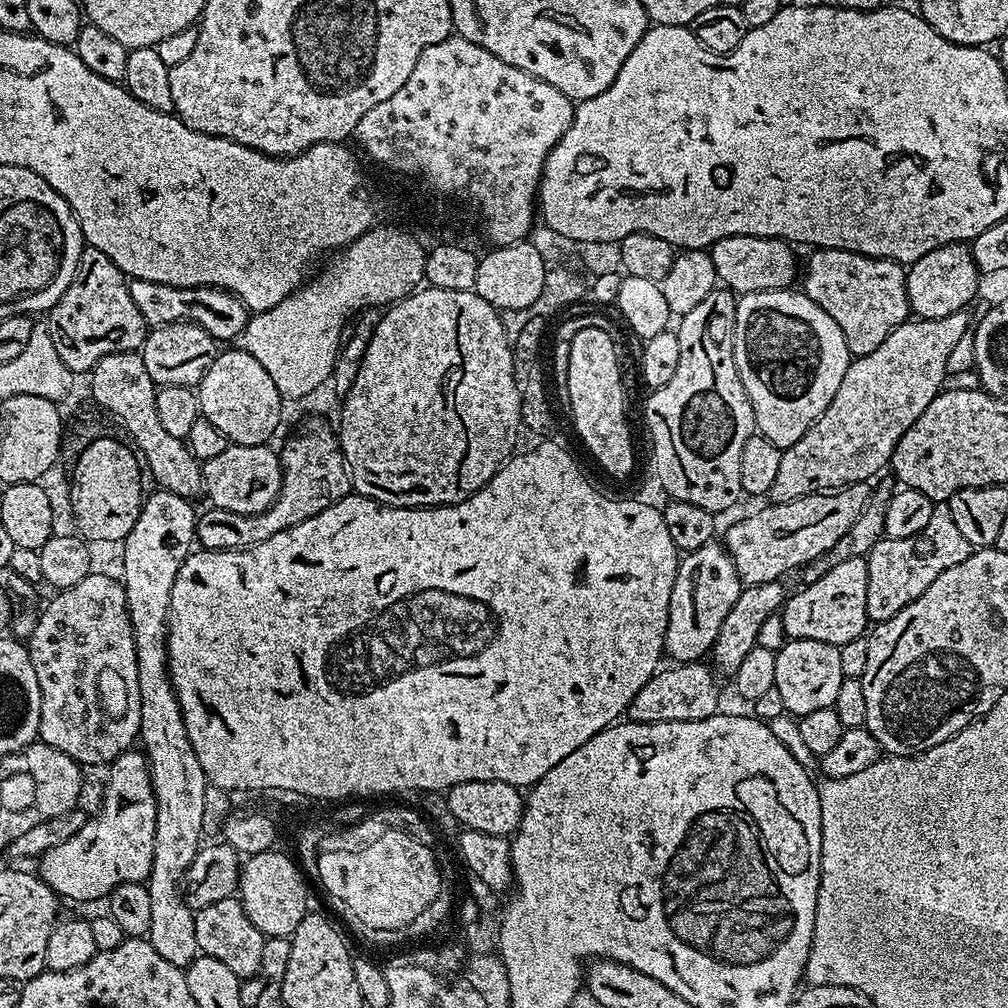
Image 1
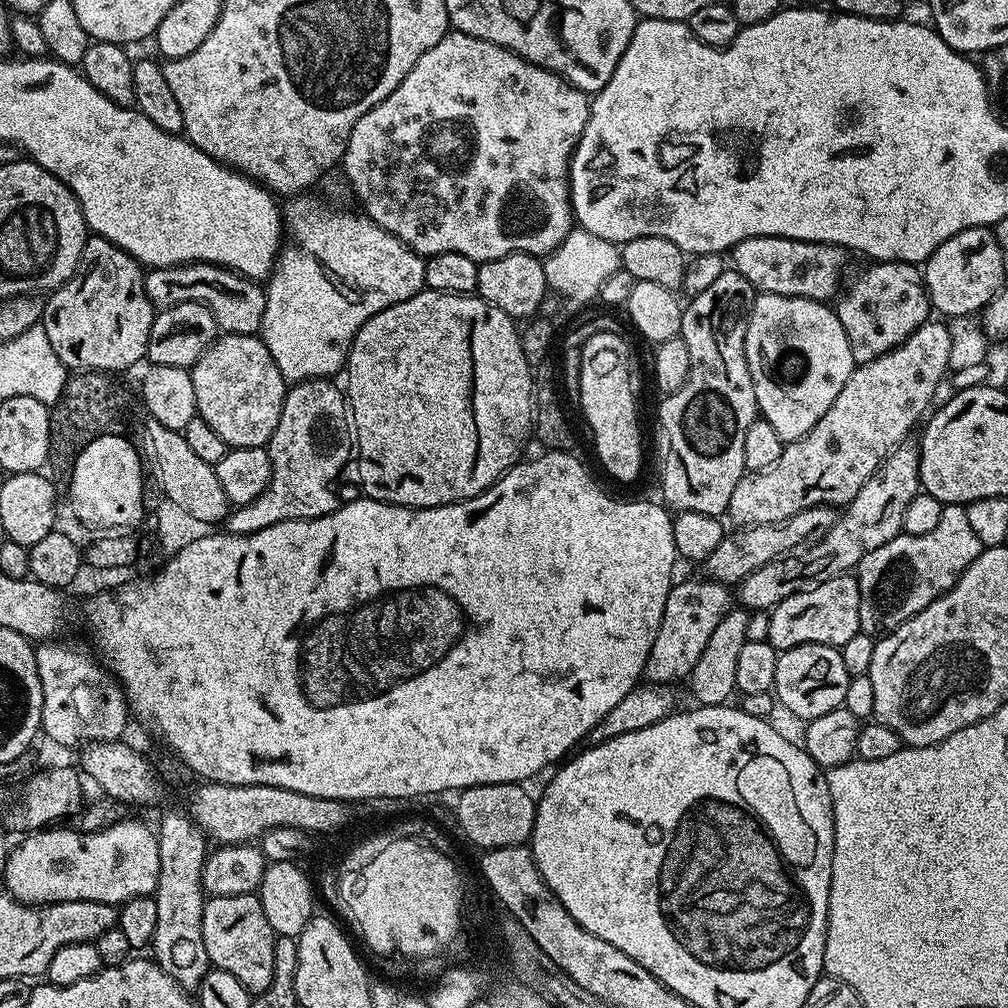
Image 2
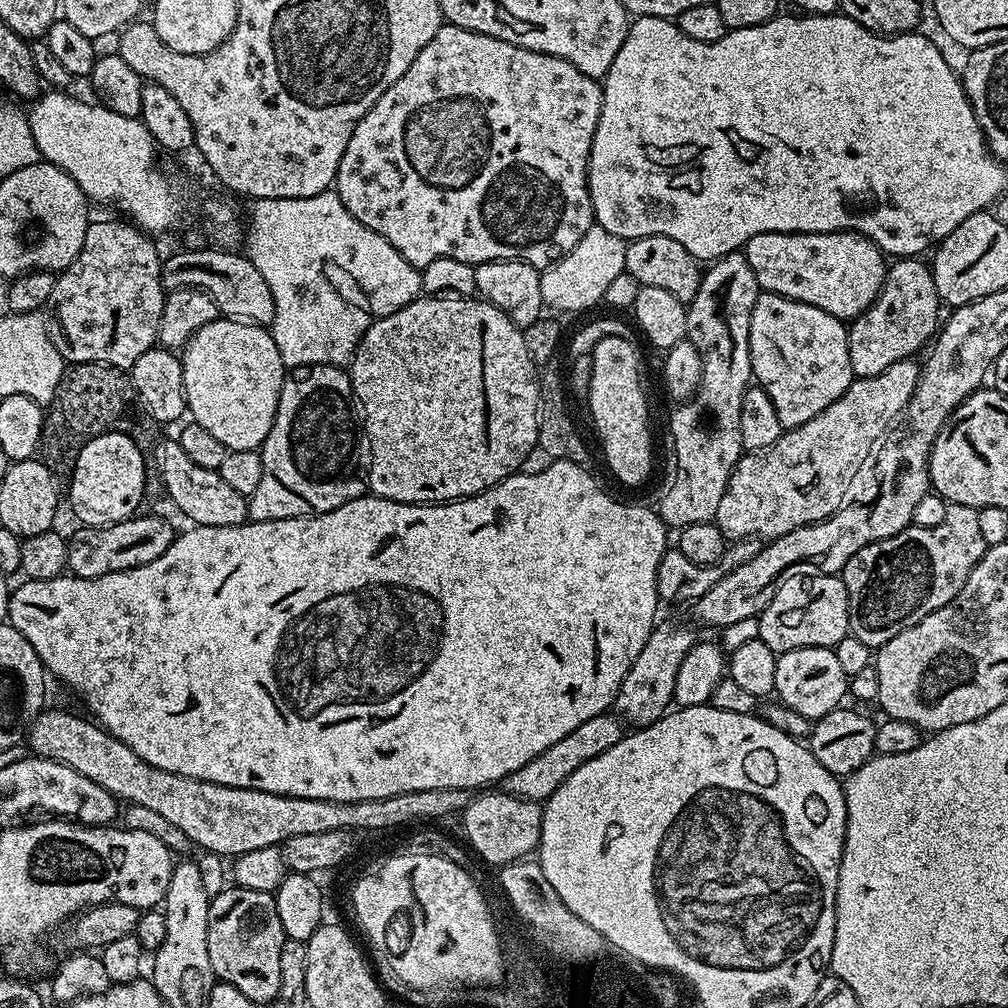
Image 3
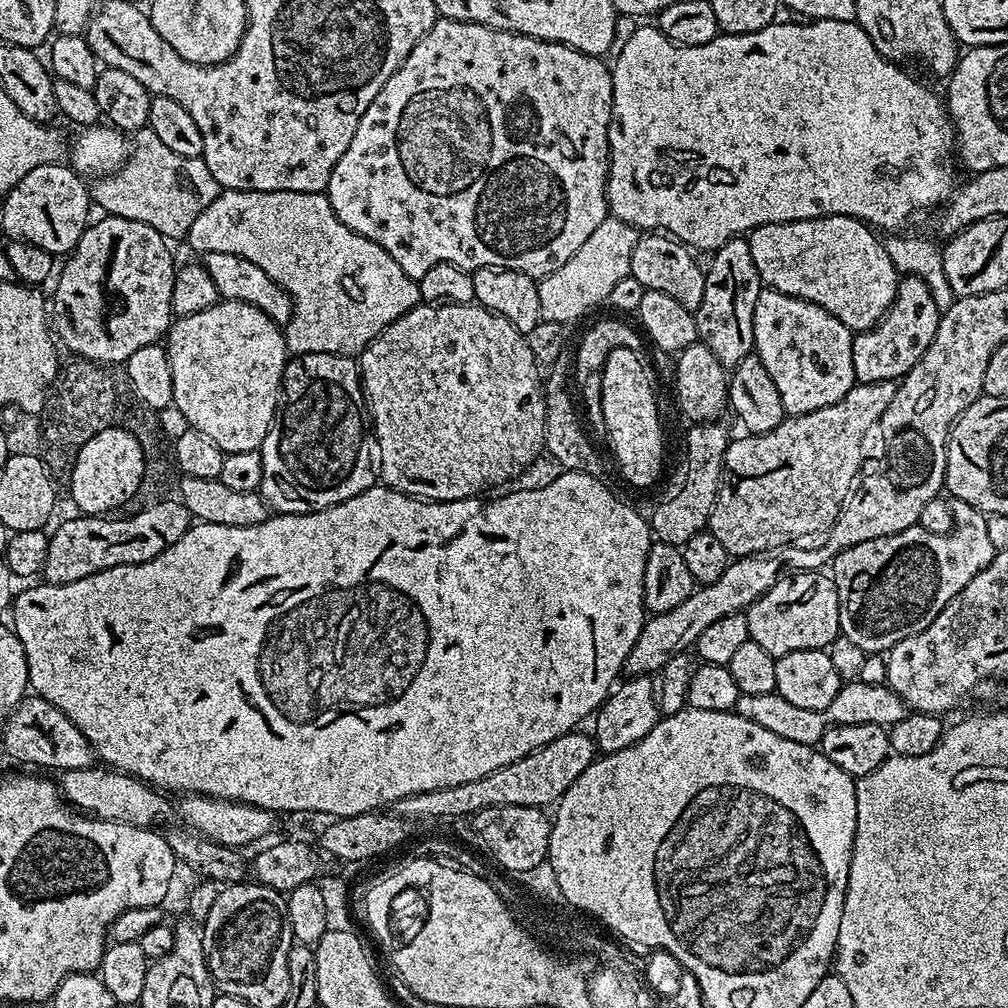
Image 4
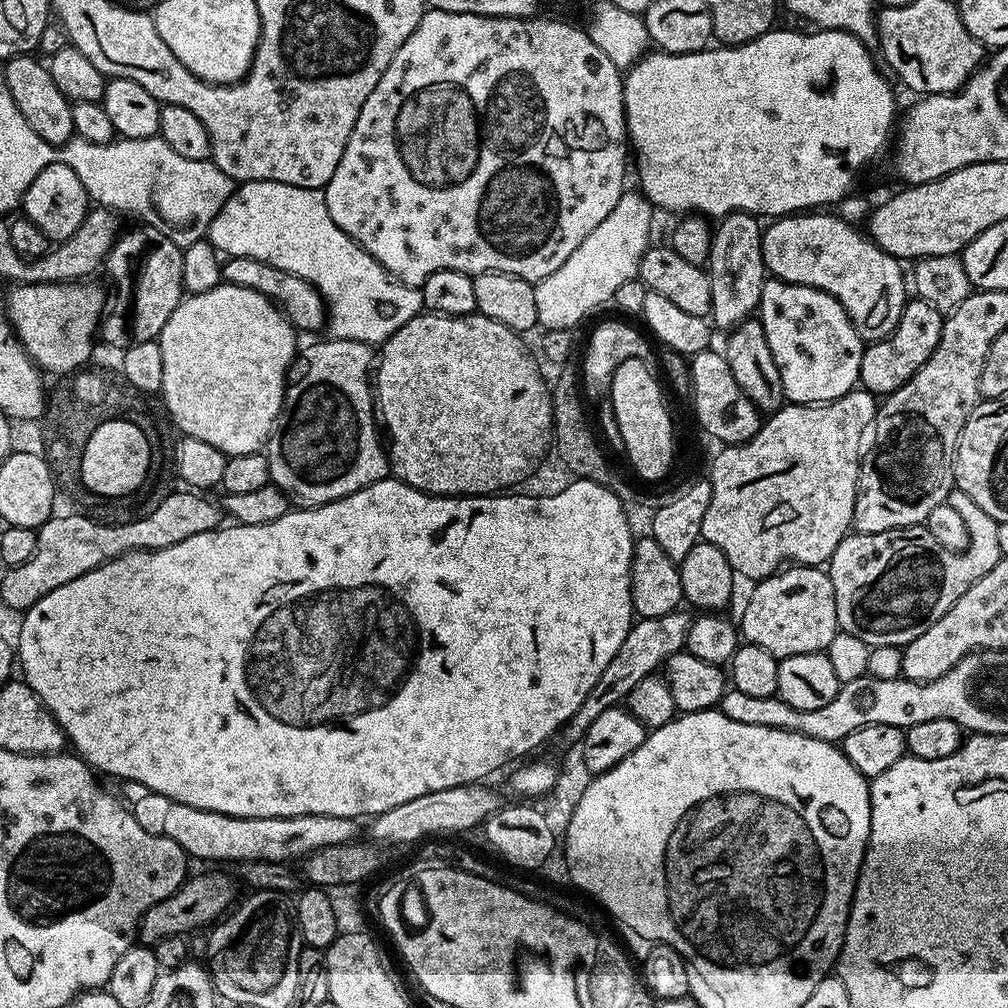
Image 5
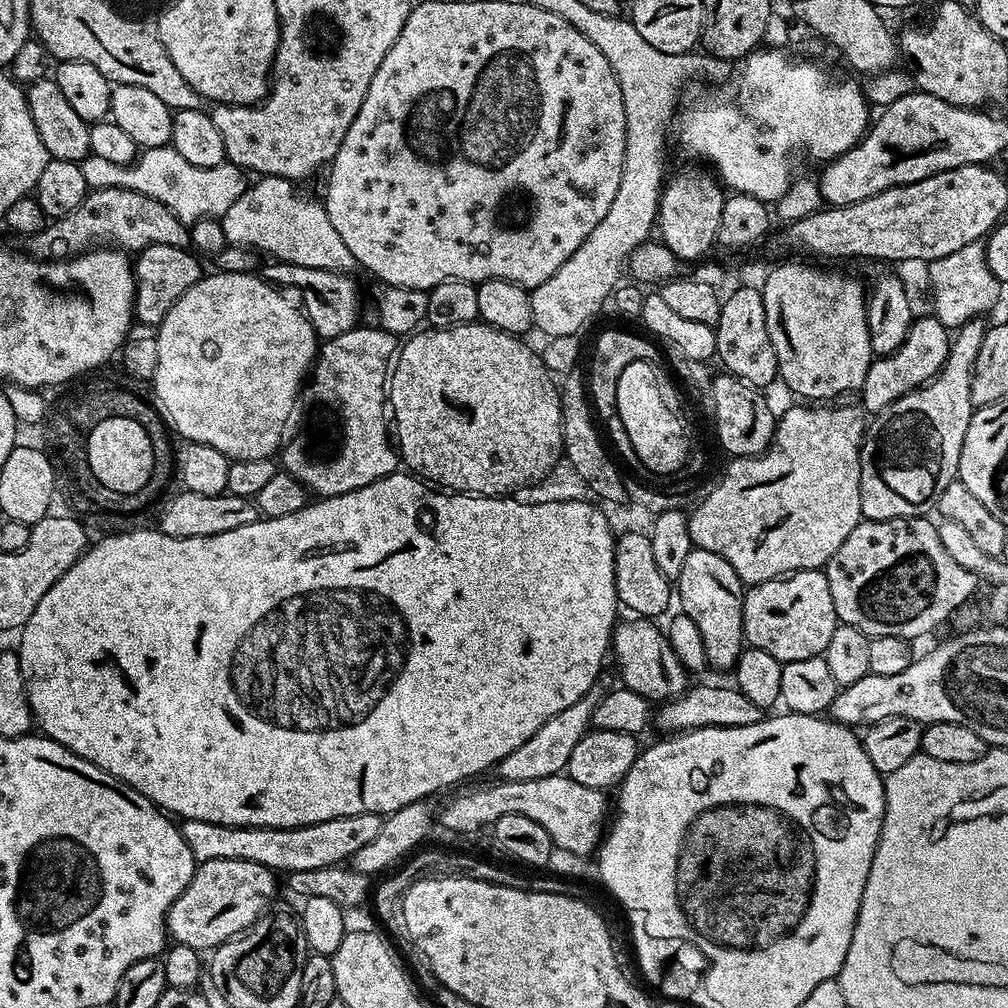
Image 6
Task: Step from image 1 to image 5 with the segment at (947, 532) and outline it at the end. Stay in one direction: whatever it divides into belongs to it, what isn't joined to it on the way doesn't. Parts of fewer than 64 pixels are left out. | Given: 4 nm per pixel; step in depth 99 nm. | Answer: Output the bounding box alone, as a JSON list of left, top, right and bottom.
[827,488,1004,648]

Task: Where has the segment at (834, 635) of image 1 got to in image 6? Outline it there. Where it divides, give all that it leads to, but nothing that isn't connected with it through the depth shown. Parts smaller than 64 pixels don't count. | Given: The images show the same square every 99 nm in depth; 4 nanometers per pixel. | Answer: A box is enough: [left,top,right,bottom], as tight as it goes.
[744,571,838,664]

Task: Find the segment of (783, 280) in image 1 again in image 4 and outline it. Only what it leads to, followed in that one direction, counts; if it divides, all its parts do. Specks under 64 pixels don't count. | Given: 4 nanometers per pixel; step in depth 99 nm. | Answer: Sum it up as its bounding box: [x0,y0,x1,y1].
[746,216,898,334]

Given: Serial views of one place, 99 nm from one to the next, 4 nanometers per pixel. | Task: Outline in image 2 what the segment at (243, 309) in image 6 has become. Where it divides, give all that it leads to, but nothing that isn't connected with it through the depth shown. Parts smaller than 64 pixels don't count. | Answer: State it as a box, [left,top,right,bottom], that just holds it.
[190,332,286,448]

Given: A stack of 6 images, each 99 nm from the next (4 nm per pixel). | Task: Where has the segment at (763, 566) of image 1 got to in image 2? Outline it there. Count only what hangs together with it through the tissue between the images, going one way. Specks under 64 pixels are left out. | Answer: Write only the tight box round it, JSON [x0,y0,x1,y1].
[702,506,837,586]

